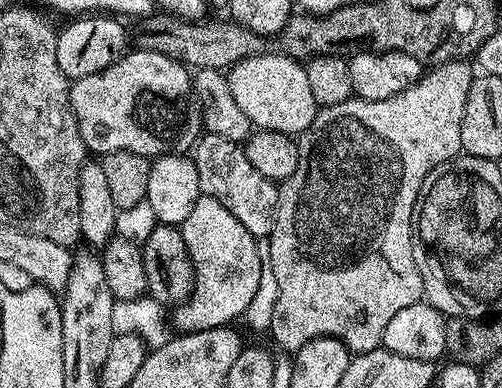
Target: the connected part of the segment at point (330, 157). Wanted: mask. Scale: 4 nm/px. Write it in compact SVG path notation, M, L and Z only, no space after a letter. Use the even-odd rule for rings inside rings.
M451 59L443 64L433 64L430 68L432 70L429 73L427 70L415 84L386 99L377 101L349 99L342 103L325 105L317 112L310 127L299 134L296 170L279 190L276 202L276 222L273 223L272 232L266 238L266 244L268 244L268 249L266 245L266 265L272 269L275 282L278 283L277 303L274 304L270 336L272 335L282 348L295 351L301 349L306 342L313 341L315 337L337 337L348 349L349 354L368 353L372 349L381 348L386 323L390 323L390 319L398 311L402 311L402 307L410 307L422 300L424 296L422 275L418 271L412 250L414 214L417 212L422 190L425 188L430 174L439 169L445 161L452 160L461 152L460 124L466 107L466 95L470 91L470 83L474 76L473 66L469 62L468 65L464 59ZM356 185L358 185L358 193L362 189L362 203L360 203L360 195L358 195L358 203L356 203L356 195L352 195L352 193L356 193L356 191L352 191L352 189L356 189Z

